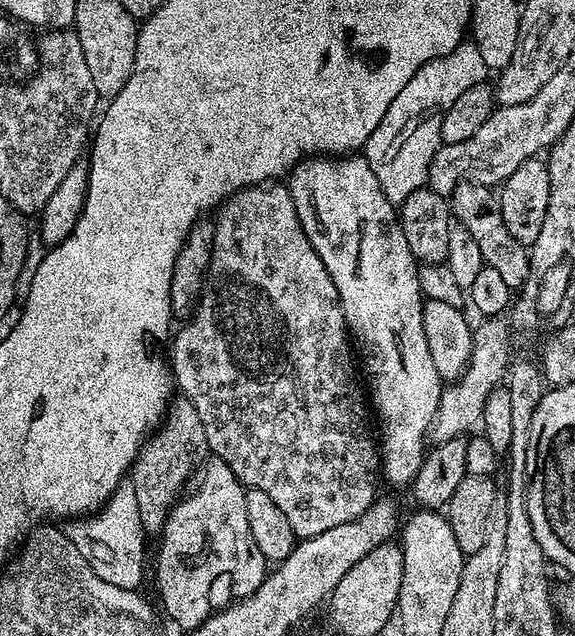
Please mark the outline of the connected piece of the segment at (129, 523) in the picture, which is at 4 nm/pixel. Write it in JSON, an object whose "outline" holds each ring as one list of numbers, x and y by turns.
{"outline":[[128,481,110,494,105,507,89,517,78,517,69,524,68,534,74,544,84,553,88,565,108,585,120,585,120,589,138,591,146,575,146,551,142,548,144,532,140,525,140,508,136,502,136,489]]}

